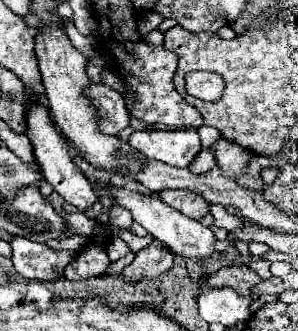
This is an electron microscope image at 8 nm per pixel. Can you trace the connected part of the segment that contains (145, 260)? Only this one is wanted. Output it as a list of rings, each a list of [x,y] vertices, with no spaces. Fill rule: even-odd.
[[[152,241],[146,249],[136,253],[136,259],[124,267],[124,277],[128,283],[140,283],[148,277],[158,277],[174,265],[174,255],[160,241]]]

